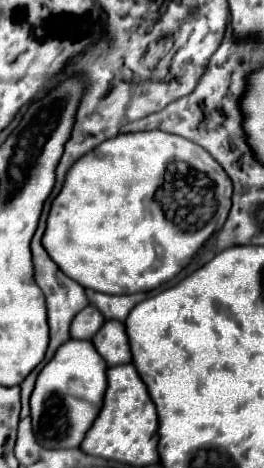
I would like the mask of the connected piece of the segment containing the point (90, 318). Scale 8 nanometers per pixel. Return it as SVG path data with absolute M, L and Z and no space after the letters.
M87 306L73 318L71 338L91 340L99 332L99 326L103 326L103 322L105 322L103 314L95 306Z

